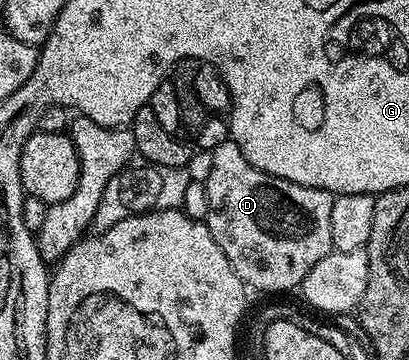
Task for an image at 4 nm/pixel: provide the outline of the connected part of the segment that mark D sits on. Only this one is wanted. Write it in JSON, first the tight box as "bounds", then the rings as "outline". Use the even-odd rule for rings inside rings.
{"bounds":[203,140,334,291],"outline":[[[231,140],[218,144],[210,158],[208,178],[203,179],[208,201],[206,221],[218,248],[226,252],[226,260],[245,287],[295,291],[306,272],[333,251],[330,208],[334,195],[254,168],[242,156],[242,148]]]}

